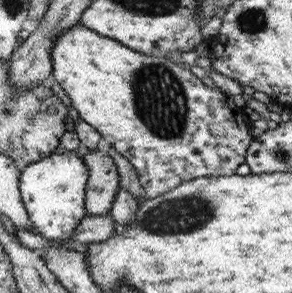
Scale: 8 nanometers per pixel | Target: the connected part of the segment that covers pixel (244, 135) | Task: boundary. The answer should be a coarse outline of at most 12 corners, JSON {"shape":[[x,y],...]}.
{"shape":[[77,23],[51,76],[146,198],[232,176],[242,108]]}

